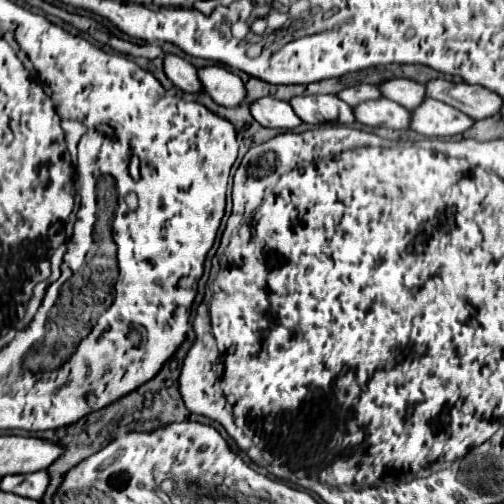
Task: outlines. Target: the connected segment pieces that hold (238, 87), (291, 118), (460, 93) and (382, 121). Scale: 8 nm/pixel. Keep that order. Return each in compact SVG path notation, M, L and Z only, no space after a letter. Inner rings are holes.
M223 66L199 68L199 78L203 80L205 92L225 108L237 108L247 96L245 82Z
M271 96L253 102L251 114L261 126L277 128L277 130L293 130L303 124L299 116L295 116L295 110L291 108L289 102L283 102Z
M443 78L427 82L427 96L451 104L453 108L465 112L473 120L495 116L503 108L503 98L497 92L467 82L455 84Z
M379 98L369 100L367 104L359 104L355 108L357 122L373 128L391 128L391 130L407 130L411 126L411 112L401 104Z

